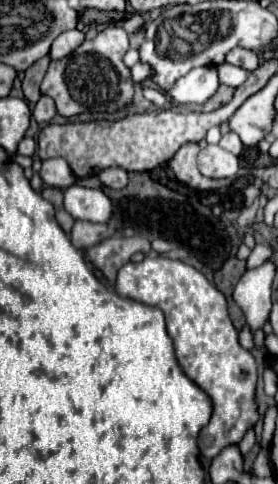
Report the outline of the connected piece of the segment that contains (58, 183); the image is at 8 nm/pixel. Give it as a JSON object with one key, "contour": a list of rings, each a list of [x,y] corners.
{"contour":[[[49,158],[43,162],[41,166],[41,178],[47,186],[53,186],[53,188],[69,188],[73,182],[75,182],[75,176],[67,164],[67,160],[63,158]]]}

